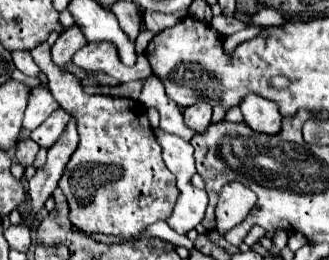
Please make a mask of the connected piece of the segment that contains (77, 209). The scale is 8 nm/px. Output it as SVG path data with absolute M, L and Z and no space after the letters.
M48 41L34 47L32 57L34 57L34 63L40 67L40 71L46 73L50 83L48 85L50 93L56 97L62 109L74 115L78 121L80 145L76 153L70 157L66 171L58 183L58 187L62 189L70 205L70 221L84 233L106 233L106 235L116 235L122 239L136 239L152 223L168 219L168 215L174 211L174 203L178 201L180 191L176 187L174 175L168 171L168 167L162 161L162 149L158 147L158 141L154 139L154 129L150 127L144 105L140 101L126 99L126 97L86 95L84 89L78 85L80 83L78 77L58 69L50 61Z

